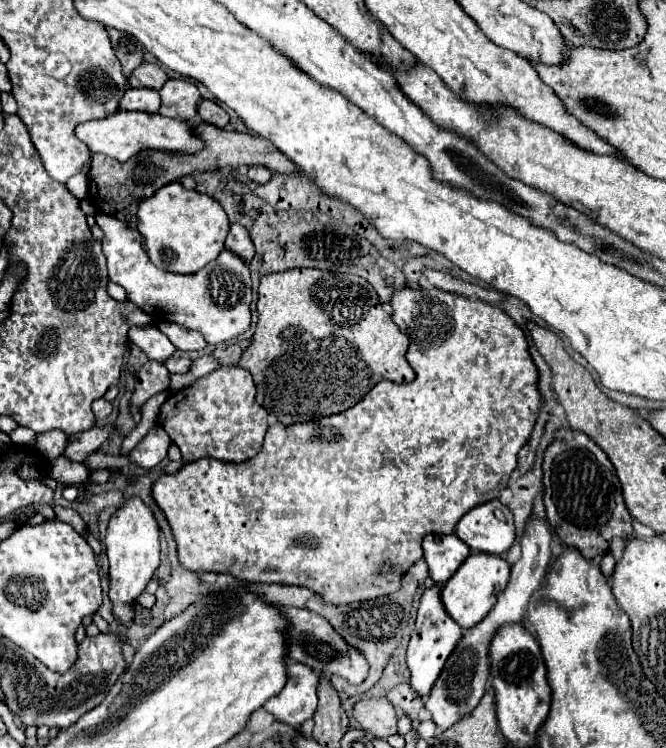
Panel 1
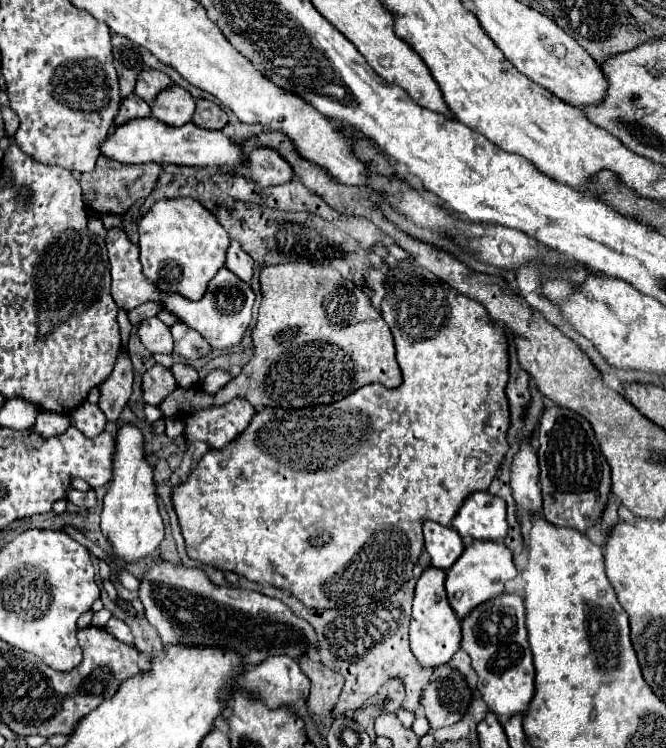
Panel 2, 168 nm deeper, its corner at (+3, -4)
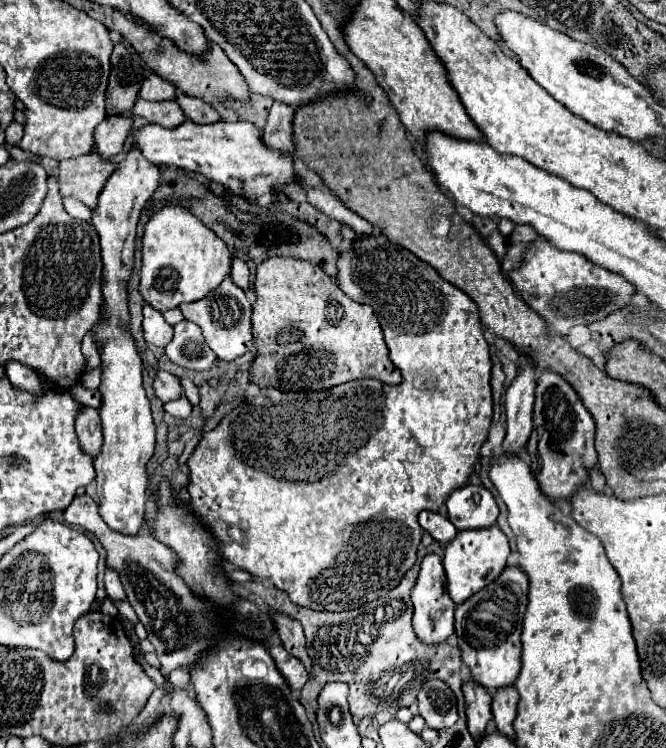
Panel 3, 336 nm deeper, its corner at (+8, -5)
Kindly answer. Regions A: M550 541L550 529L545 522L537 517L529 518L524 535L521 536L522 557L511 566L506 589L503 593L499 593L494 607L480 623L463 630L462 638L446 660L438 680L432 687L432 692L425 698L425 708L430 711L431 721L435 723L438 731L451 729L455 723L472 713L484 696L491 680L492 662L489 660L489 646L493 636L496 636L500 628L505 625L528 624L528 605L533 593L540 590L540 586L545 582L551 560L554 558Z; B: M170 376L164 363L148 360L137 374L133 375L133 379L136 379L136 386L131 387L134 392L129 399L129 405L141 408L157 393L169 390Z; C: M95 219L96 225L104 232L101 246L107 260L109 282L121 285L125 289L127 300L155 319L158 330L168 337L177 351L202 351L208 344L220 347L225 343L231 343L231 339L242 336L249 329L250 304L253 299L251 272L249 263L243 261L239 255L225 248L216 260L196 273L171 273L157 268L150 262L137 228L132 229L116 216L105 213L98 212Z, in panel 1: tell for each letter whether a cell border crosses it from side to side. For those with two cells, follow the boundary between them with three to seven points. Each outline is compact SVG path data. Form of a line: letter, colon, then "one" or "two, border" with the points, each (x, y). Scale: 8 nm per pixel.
A: one
B: one
C: two, border (156, 323), (162, 320), (177, 322), (187, 328), (196, 330), (208, 343)

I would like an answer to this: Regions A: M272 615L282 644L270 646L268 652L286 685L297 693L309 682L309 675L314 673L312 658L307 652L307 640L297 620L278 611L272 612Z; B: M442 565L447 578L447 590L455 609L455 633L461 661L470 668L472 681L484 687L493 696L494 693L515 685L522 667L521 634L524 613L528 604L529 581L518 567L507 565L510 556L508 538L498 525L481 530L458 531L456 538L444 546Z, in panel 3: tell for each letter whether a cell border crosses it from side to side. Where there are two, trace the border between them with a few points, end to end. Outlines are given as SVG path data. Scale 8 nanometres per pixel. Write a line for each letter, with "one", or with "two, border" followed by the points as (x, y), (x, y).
A: two, border (281, 644), (304, 666), (309, 674)
B: two, border (507, 565), (498, 577), (457, 605)

